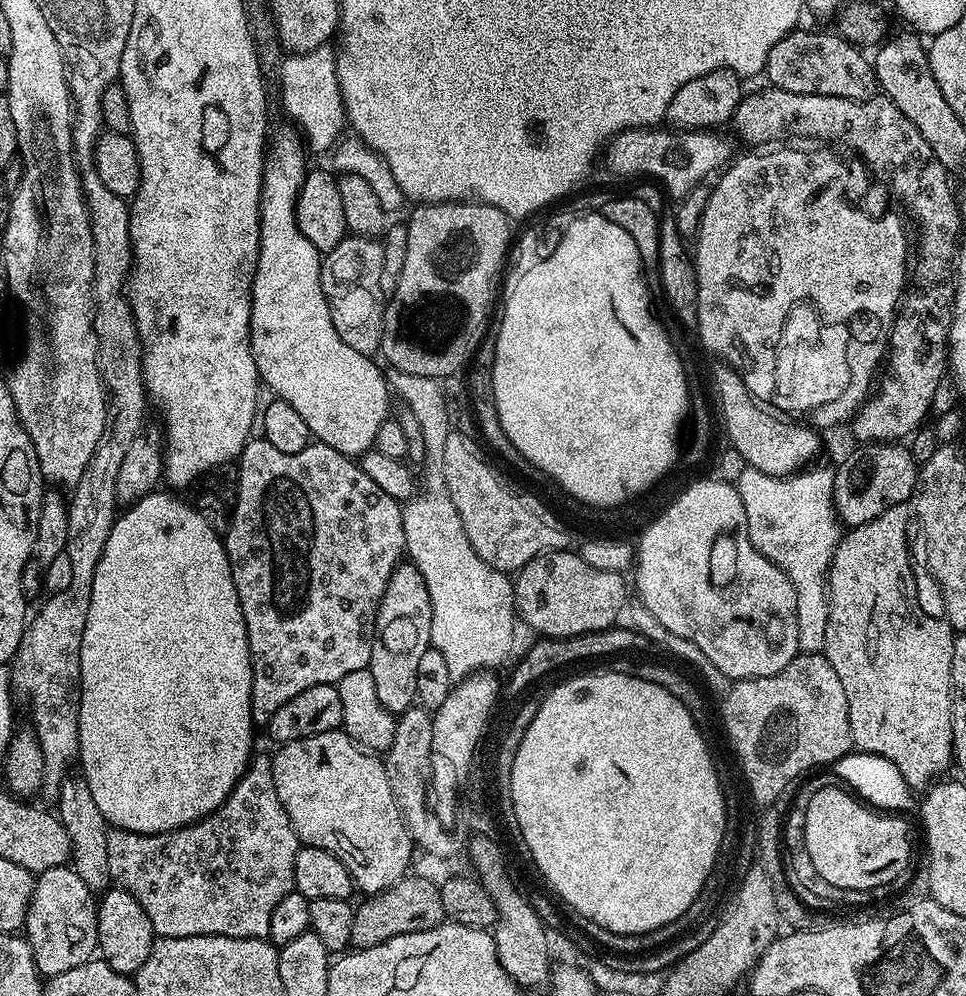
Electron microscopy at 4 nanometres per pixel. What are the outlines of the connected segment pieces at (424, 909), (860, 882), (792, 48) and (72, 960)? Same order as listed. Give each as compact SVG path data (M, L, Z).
M406 874L384 892L369 895L360 905L355 905L354 924L350 926L350 944L353 949L369 948L395 936L430 930L445 923L440 884L424 876L412 875Z
M841 788L819 790L806 806L805 846L814 870L830 886L872 892L896 880L908 864L912 844L908 841L907 819L881 814Z
M793 30L770 50L764 67L767 83L773 88L790 90L790 94L818 94L830 98L868 100L877 95L876 70L871 59L859 52L851 40L832 32Z
M75 867L51 868L35 877L32 885L32 902L24 919L22 932L28 941L41 977L51 978L58 974L66 974L66 970L74 970L74 966L82 966L87 960L93 959L98 948L96 943L97 907L97 897L88 889L86 882L78 878Z

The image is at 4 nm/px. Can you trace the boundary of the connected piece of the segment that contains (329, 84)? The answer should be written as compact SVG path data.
M325 46L309 52L297 52L289 55L287 59L280 68L280 96L284 108L296 119L307 147L311 151L313 148L316 152L327 153L341 139L344 132L342 130L346 128L344 103L336 73L335 51Z

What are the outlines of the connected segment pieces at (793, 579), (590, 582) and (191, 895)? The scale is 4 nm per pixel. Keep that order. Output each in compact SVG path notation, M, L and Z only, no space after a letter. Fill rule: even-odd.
M745 467L734 482L746 510L750 542L770 562L787 574L798 598L798 646L801 653L823 653L828 605L828 567L834 550L840 545L842 525L834 502L835 471L809 467L789 477L762 474L762 470Z
M575 551L545 552L534 557L515 577L516 610L519 619L544 638L601 632L619 621L616 619L628 592L630 596L629 585L627 588L624 580L623 575L587 565Z
M253 755L248 761L248 769L224 805L203 820L187 824L184 828L175 828L173 832L158 834L142 834L113 827L106 838L106 862L110 866L112 884L134 894L142 910L146 910L146 918L150 918L150 926L156 936L229 936L263 940L270 930L270 914L274 914L274 906L282 902L286 893L293 891L298 837L287 819L272 820L264 828L263 818L252 811L256 804L260 804L261 810L268 812L272 804L274 808L279 802L272 773L272 756Z

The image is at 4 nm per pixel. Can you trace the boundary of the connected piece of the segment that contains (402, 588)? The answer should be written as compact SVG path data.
M401 562L394 570L394 574L382 594L382 602L378 606L376 632L372 635L370 662L367 666L368 672L374 674L374 691L378 693L378 702L382 702L382 706L393 714L404 712L417 703L418 662L432 643L431 621L430 590L426 590L426 582L422 578L422 574L412 563Z

